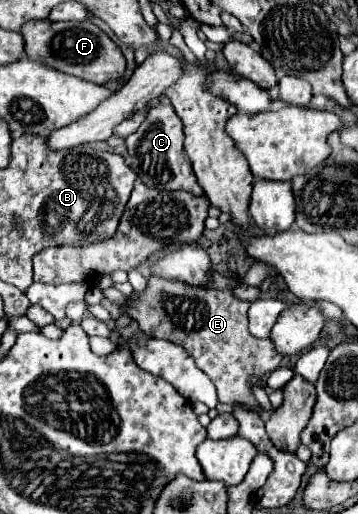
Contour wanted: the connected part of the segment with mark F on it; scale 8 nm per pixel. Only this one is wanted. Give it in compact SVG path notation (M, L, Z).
M28 21L22 25L22 35L26 33L26 55L44 63L56 71L86 79L90 83L104 85L108 81L120 79L126 71L126 59L122 49L94 23L90 21L68 21L68 23L50 23L50 21Z

